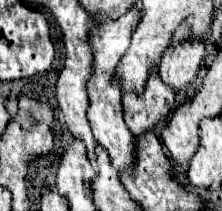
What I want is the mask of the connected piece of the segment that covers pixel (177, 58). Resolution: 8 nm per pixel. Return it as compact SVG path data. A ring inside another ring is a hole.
M193 41L185 45L175 45L167 49L167 53L163 55L159 75L169 87L179 91L197 79L197 71L201 67L203 57L205 57L203 43Z

